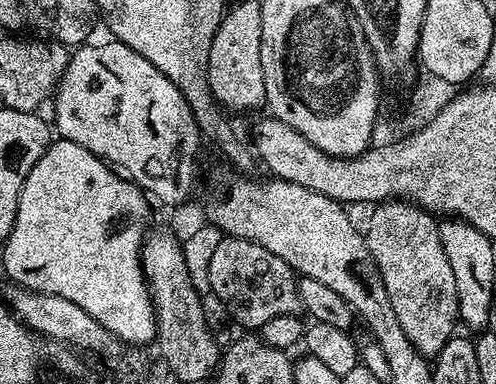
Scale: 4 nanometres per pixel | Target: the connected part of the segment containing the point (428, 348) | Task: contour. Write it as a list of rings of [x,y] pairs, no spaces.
[[[401,200],[380,202],[371,210],[374,211],[370,214],[370,223],[364,226],[364,237],[368,248],[372,252],[372,260],[384,280],[384,288],[388,288],[388,300],[392,300],[392,309],[395,310],[396,317],[400,320],[400,328],[404,328],[404,332],[408,335],[408,340],[412,340],[416,352],[420,352],[422,357],[427,360],[434,360],[437,358],[440,350],[448,344],[448,340],[455,337],[456,330],[454,330],[454,325],[457,327],[460,322],[458,317],[458,297],[456,296],[456,276],[452,276],[452,264],[448,264],[448,256],[444,252],[444,244],[440,244],[439,219],[435,215],[429,214],[426,210],[415,206],[414,203]]]

